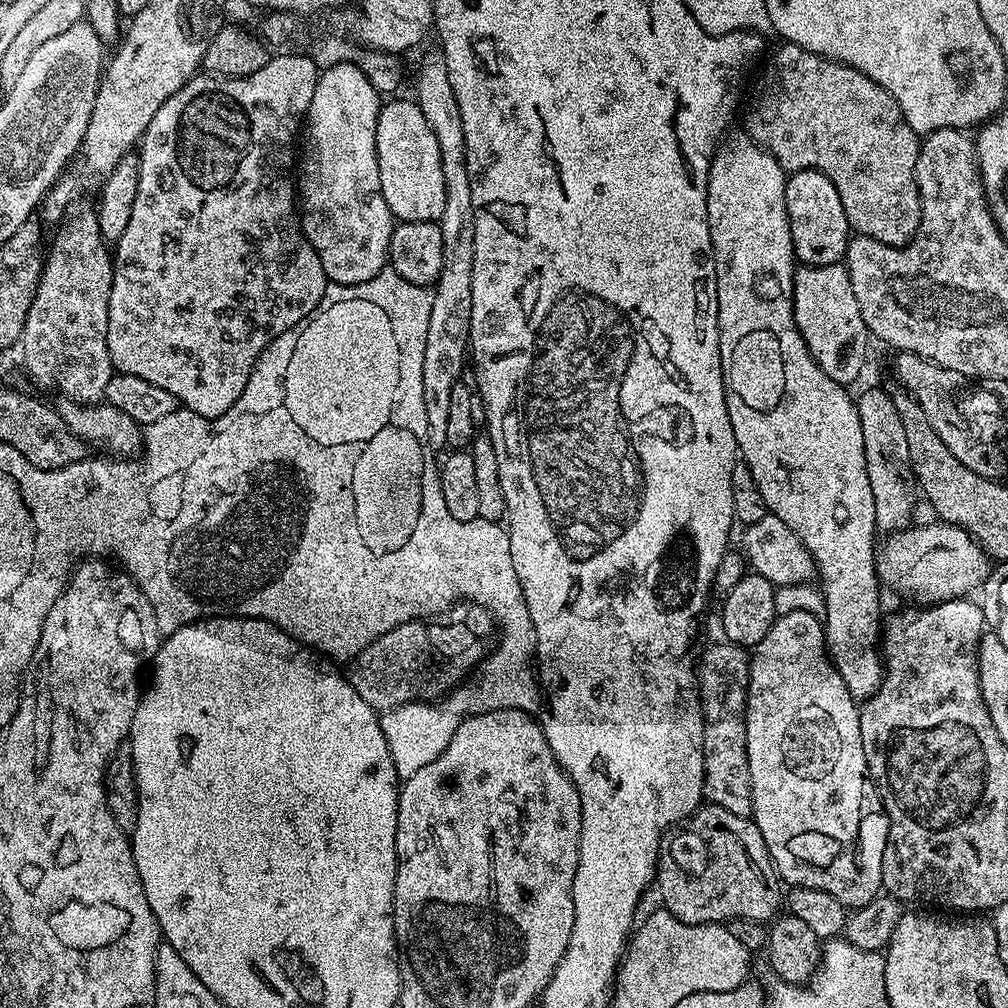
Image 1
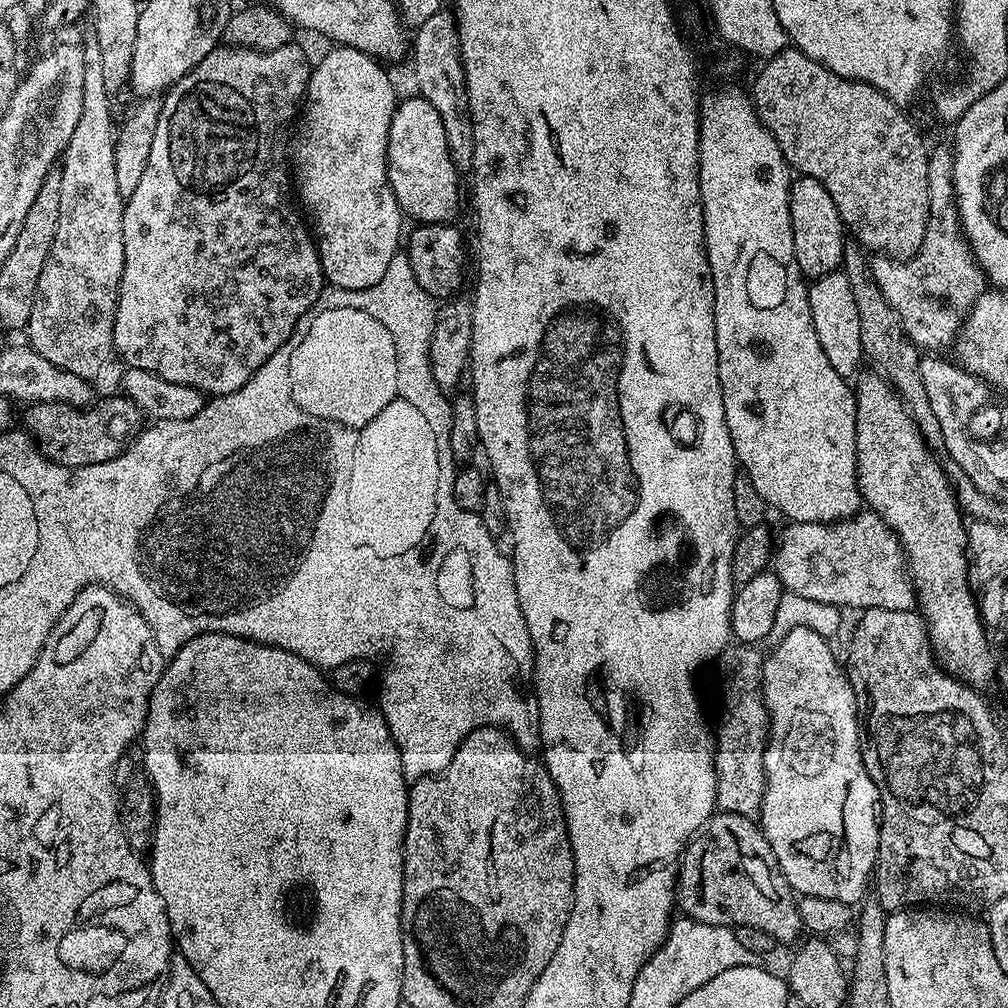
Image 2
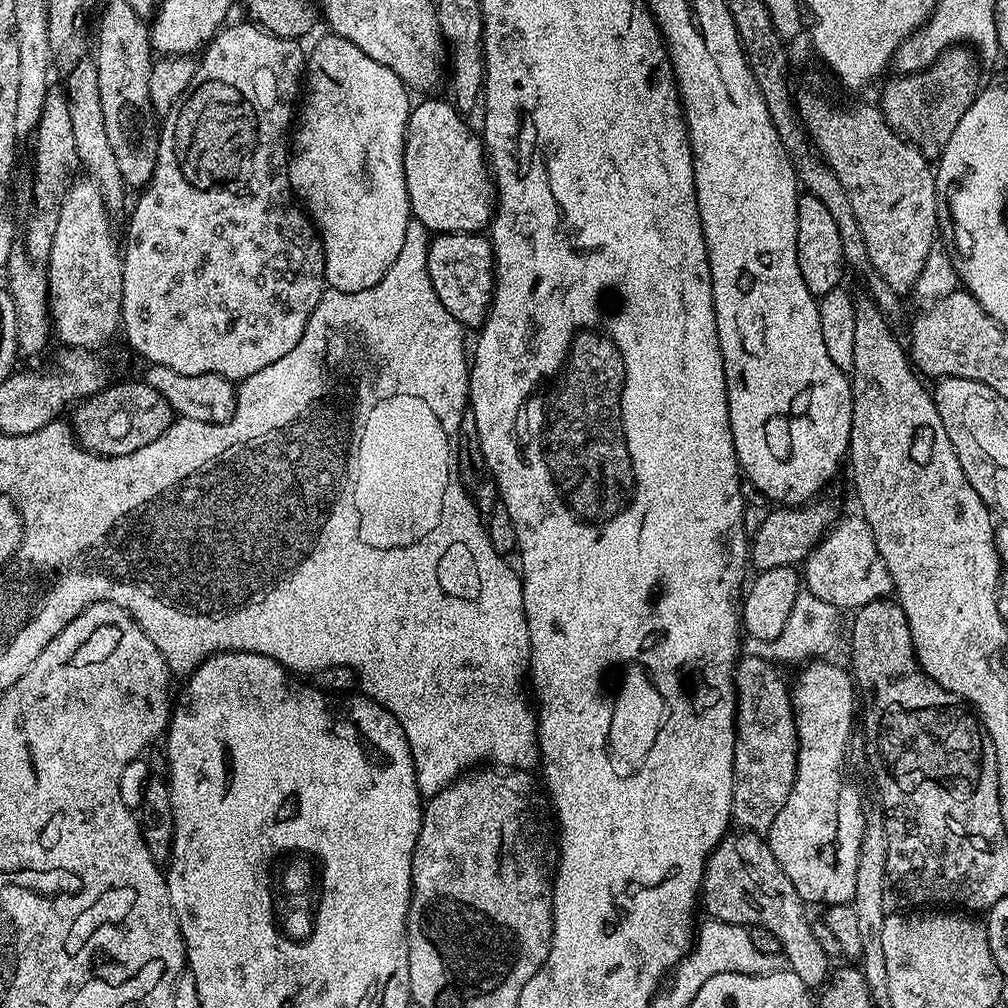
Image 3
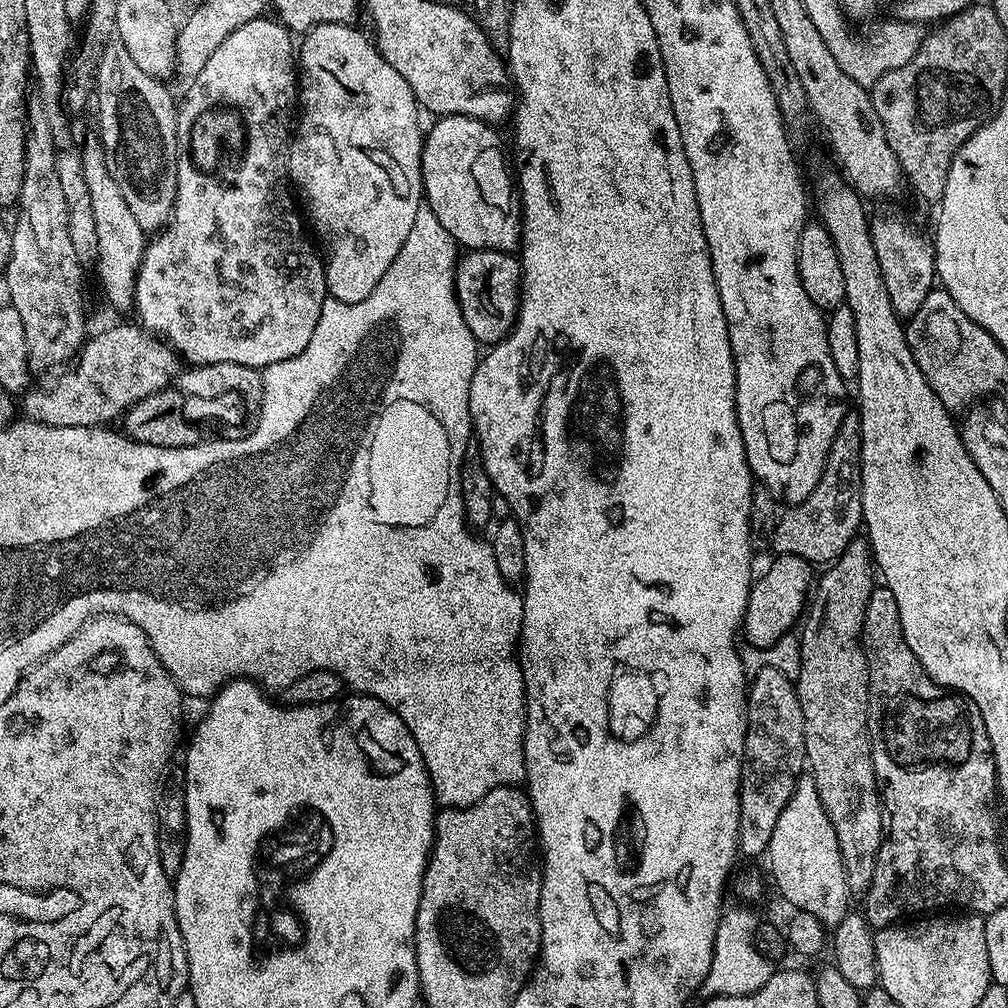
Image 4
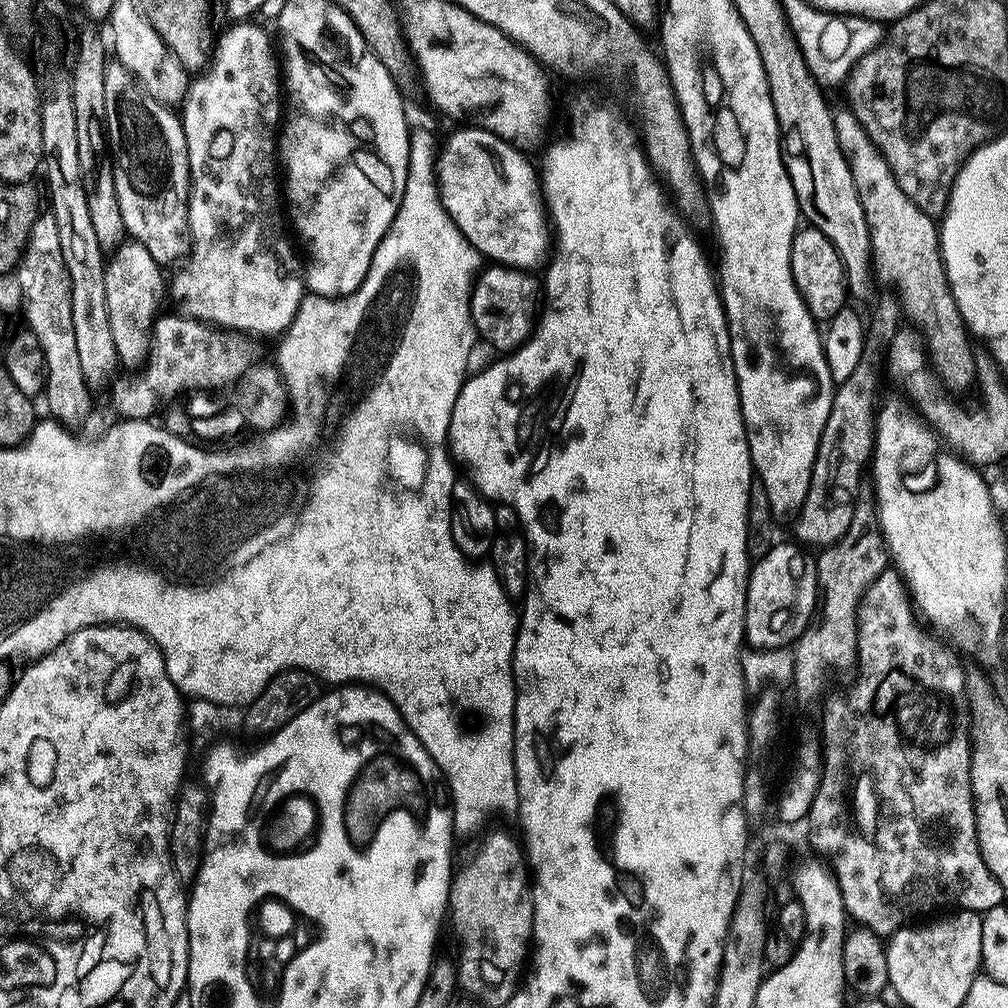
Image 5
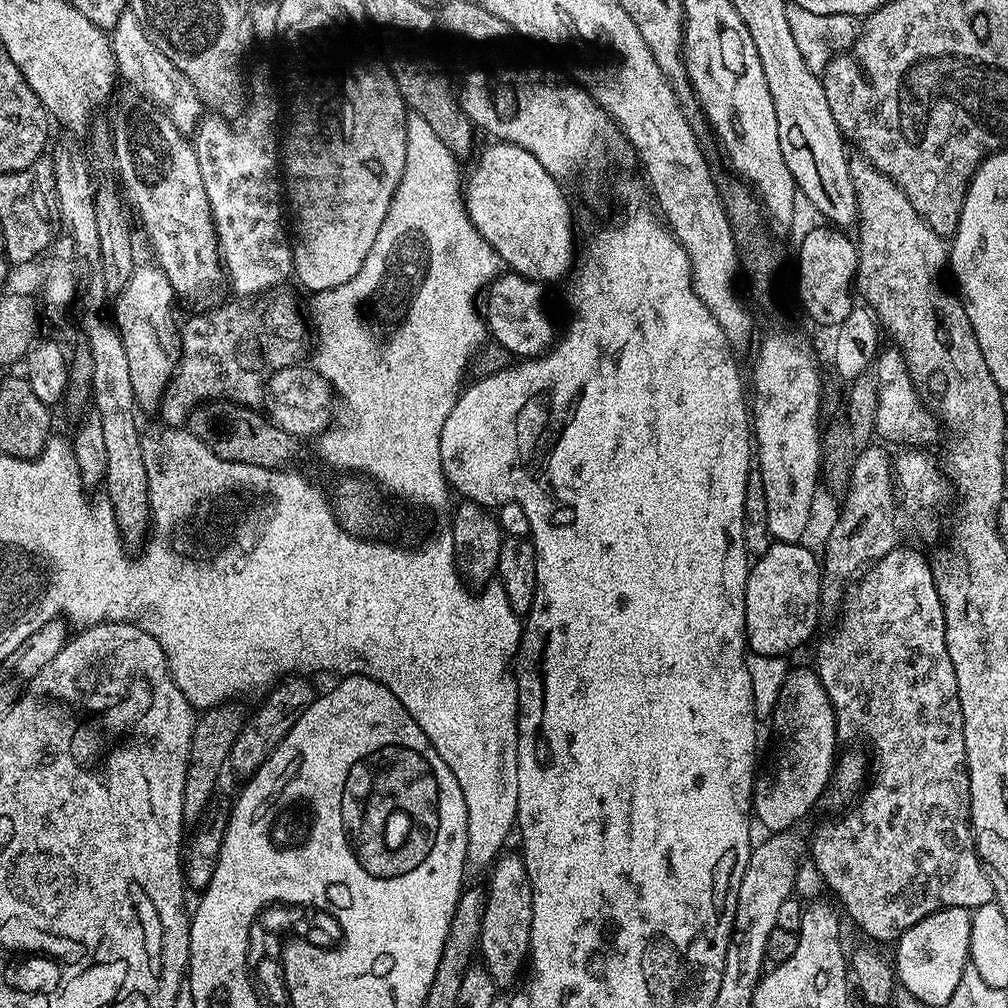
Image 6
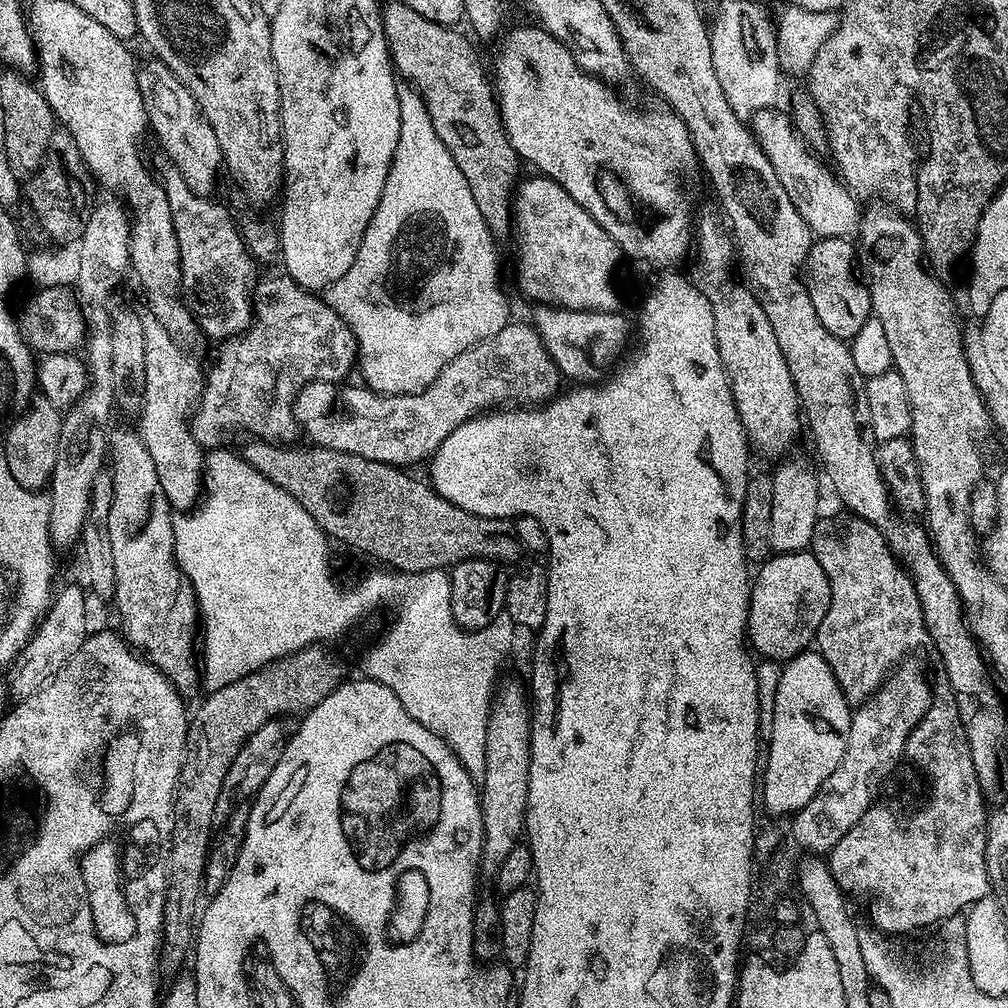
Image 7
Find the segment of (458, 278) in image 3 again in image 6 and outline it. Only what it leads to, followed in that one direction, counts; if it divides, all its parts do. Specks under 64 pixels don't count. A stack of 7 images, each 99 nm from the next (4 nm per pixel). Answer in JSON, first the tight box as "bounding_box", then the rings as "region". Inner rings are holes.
{"bounding_box":[482,271,555,358],"region":[[[505,271],[488,285],[482,296],[482,315],[489,337],[492,336],[514,358],[531,358],[543,355],[555,341],[552,322],[544,308],[544,290],[541,283]]]}

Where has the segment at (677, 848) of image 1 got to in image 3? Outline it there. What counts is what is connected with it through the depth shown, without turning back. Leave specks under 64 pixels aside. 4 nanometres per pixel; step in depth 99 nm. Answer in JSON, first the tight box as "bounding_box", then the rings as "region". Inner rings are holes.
{"bounding_box":[699,830,830,990],"region":[[[743,830],[725,835],[720,845],[708,856],[708,864],[704,868],[704,880],[700,884],[699,899],[702,901],[703,911],[705,908],[708,911],[707,915],[713,920],[770,930],[770,934],[778,938],[780,951],[791,972],[798,974],[798,978],[802,978],[802,982],[809,990],[819,990],[824,987],[830,975],[830,957],[824,953],[822,946],[818,946],[818,938],[814,938],[812,929],[813,921],[808,920],[807,914],[804,913],[805,901],[800,899],[798,890],[794,890],[794,882],[786,878],[778,858],[774,858],[763,835]]]}

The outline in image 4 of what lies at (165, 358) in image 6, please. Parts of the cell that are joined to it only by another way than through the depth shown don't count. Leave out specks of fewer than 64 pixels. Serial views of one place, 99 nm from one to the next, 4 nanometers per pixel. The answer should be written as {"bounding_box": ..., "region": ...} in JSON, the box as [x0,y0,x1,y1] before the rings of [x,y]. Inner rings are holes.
{"bounding_box":[80,135,146,313],"region":[[[99,135],[85,138],[80,146],[80,161],[86,188],[90,191],[91,209],[94,210],[94,228],[98,233],[98,254],[94,257],[94,265],[100,288],[110,307],[131,313],[136,302],[136,274],[144,257],[146,233],[135,221],[130,206],[114,183]]]}

